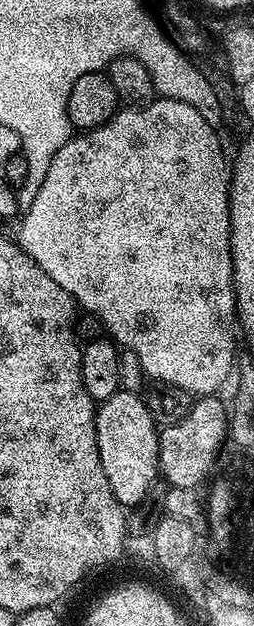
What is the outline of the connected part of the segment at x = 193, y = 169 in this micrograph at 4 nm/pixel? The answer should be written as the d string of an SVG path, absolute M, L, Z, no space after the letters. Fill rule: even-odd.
M159 96L147 102L144 106L128 106L127 108L117 109L116 115L109 122L102 124L93 130L86 130L77 133L68 139L66 144L62 144L62 148L58 148L58 152L50 160L50 169L46 172L46 180L42 180L42 188L38 188L38 196L34 196L34 204L30 204L28 210L23 211L24 219L20 222L20 238L19 245L24 247L26 256L30 256L30 260L34 260L34 264L38 264L38 268L42 268L42 272L46 272L46 276L50 276L50 280L54 280L54 284L58 284L58 288L66 288L66 292L76 303L81 311L84 310L88 314L93 314L102 325L105 326L107 337L115 342L117 347L129 350L136 357L136 362L152 377L156 382L165 382L166 384L174 384L174 388L182 388L186 393L197 396L214 393L221 389L223 382L228 377L231 379L234 374L234 367L237 365L236 358L236 334L238 338L238 315L236 313L236 285L232 279L232 245L230 244L230 204L228 203L228 187L230 185L230 158L224 155L224 146L220 143L220 138L216 135L217 127L213 123L206 120L206 116L202 116L202 112L198 112L198 108L190 108L190 104L182 104L182 100L170 100L169 98L161 98Z

